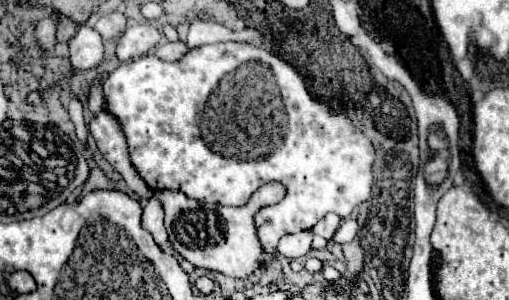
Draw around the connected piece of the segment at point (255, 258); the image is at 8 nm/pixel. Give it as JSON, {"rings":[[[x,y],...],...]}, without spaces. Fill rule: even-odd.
{"rings":[[[273,181],[258,188],[256,194],[252,194],[250,202],[242,208],[230,208],[230,206],[222,206],[222,204],[202,204],[198,200],[190,200],[186,196],[182,196],[182,192],[154,192],[154,196],[162,202],[164,208],[164,224],[170,236],[170,242],[174,246],[174,250],[188,260],[190,264],[194,264],[196,268],[206,268],[206,270],[214,270],[220,274],[226,274],[230,278],[244,278],[250,276],[256,268],[260,268],[260,254],[262,248],[258,244],[258,236],[256,236],[256,228],[254,228],[254,214],[264,206],[277,204],[285,196],[285,188],[279,182]]]}

